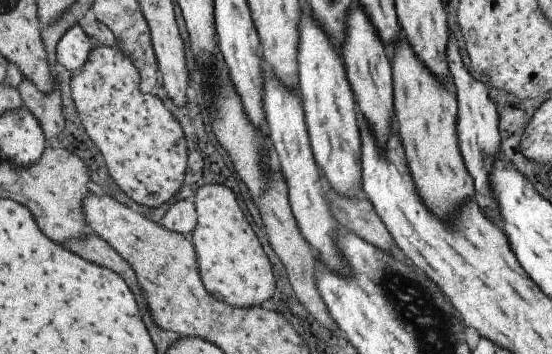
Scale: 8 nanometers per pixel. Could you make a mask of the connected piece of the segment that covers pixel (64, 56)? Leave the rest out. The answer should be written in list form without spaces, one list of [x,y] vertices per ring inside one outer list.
[[[75,23],[57,41],[56,62],[74,74],[84,65],[92,46],[93,41]]]

